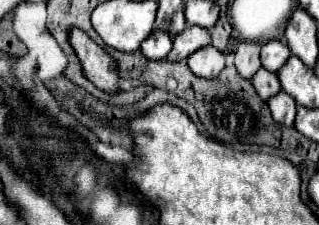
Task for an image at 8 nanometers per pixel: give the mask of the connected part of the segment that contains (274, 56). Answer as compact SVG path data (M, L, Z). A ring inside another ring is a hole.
M267 41L263 47L261 47L261 65L273 73L277 73L283 63L289 59L291 51L285 43L281 41Z

